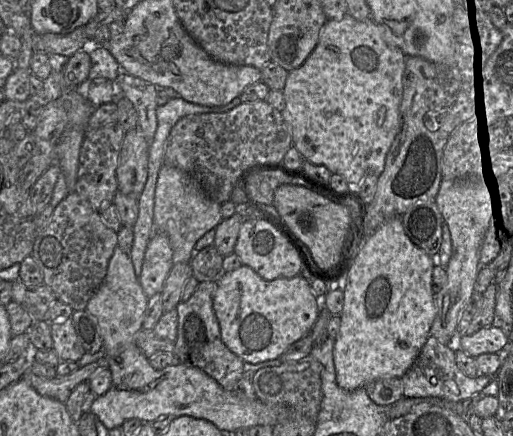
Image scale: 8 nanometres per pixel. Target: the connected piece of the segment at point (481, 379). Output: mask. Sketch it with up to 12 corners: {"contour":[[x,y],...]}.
{"contour":[[427,338],[403,397],[469,400],[492,379],[464,375],[451,344]]}

